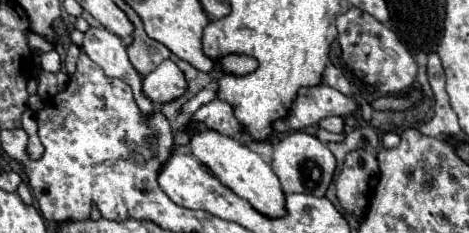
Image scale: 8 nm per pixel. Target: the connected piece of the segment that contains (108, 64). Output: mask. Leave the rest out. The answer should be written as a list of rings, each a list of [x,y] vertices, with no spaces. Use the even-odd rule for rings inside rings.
[[[90,27],[84,33],[82,51],[96,65],[100,65],[108,77],[118,77],[124,83],[128,83],[132,87],[132,91],[134,91],[134,97],[138,101],[138,107],[144,113],[150,113],[152,111],[150,101],[142,95],[142,81],[140,81],[136,69],[130,65],[128,55],[124,51],[124,43],[122,43],[120,37],[112,35],[104,27]]]

